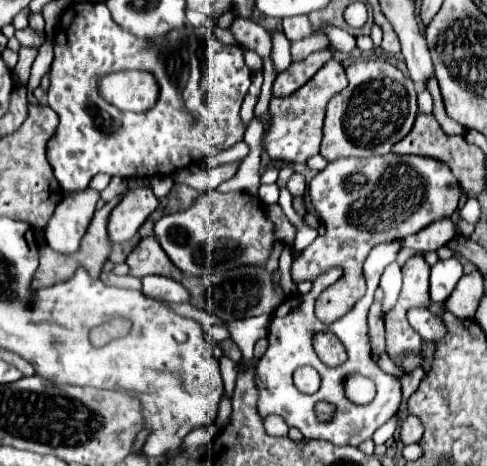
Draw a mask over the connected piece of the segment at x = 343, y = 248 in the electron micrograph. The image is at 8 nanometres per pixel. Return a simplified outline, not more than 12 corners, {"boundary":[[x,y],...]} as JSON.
{"boundary":[[395,153],[331,161],[309,201],[325,225],[293,281],[343,277],[315,304],[329,325],[365,295],[371,247],[451,217],[445,163]]}

